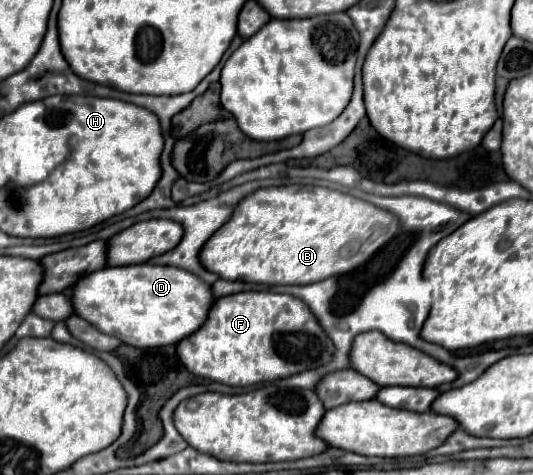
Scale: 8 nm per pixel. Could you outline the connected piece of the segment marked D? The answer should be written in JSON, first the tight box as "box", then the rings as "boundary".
{"box":[71,262,213,348],"boundary":[[[149,262],[95,270],[83,276],[71,294],[71,306],[77,316],[85,318],[99,332],[115,336],[135,348],[177,344],[205,322],[213,300],[211,286],[201,282],[195,274]]]}

